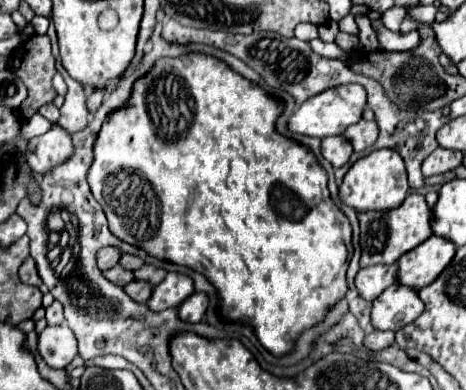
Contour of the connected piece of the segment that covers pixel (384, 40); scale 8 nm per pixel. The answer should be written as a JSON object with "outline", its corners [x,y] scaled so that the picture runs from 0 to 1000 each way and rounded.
{"outline":[[[813,49],[796,54],[813,115],[830,131],[882,131],[895,121],[899,110],[899,85],[895,79],[878,79],[878,85],[861,85],[861,79],[835,79],[826,64],[818,64]]]}

